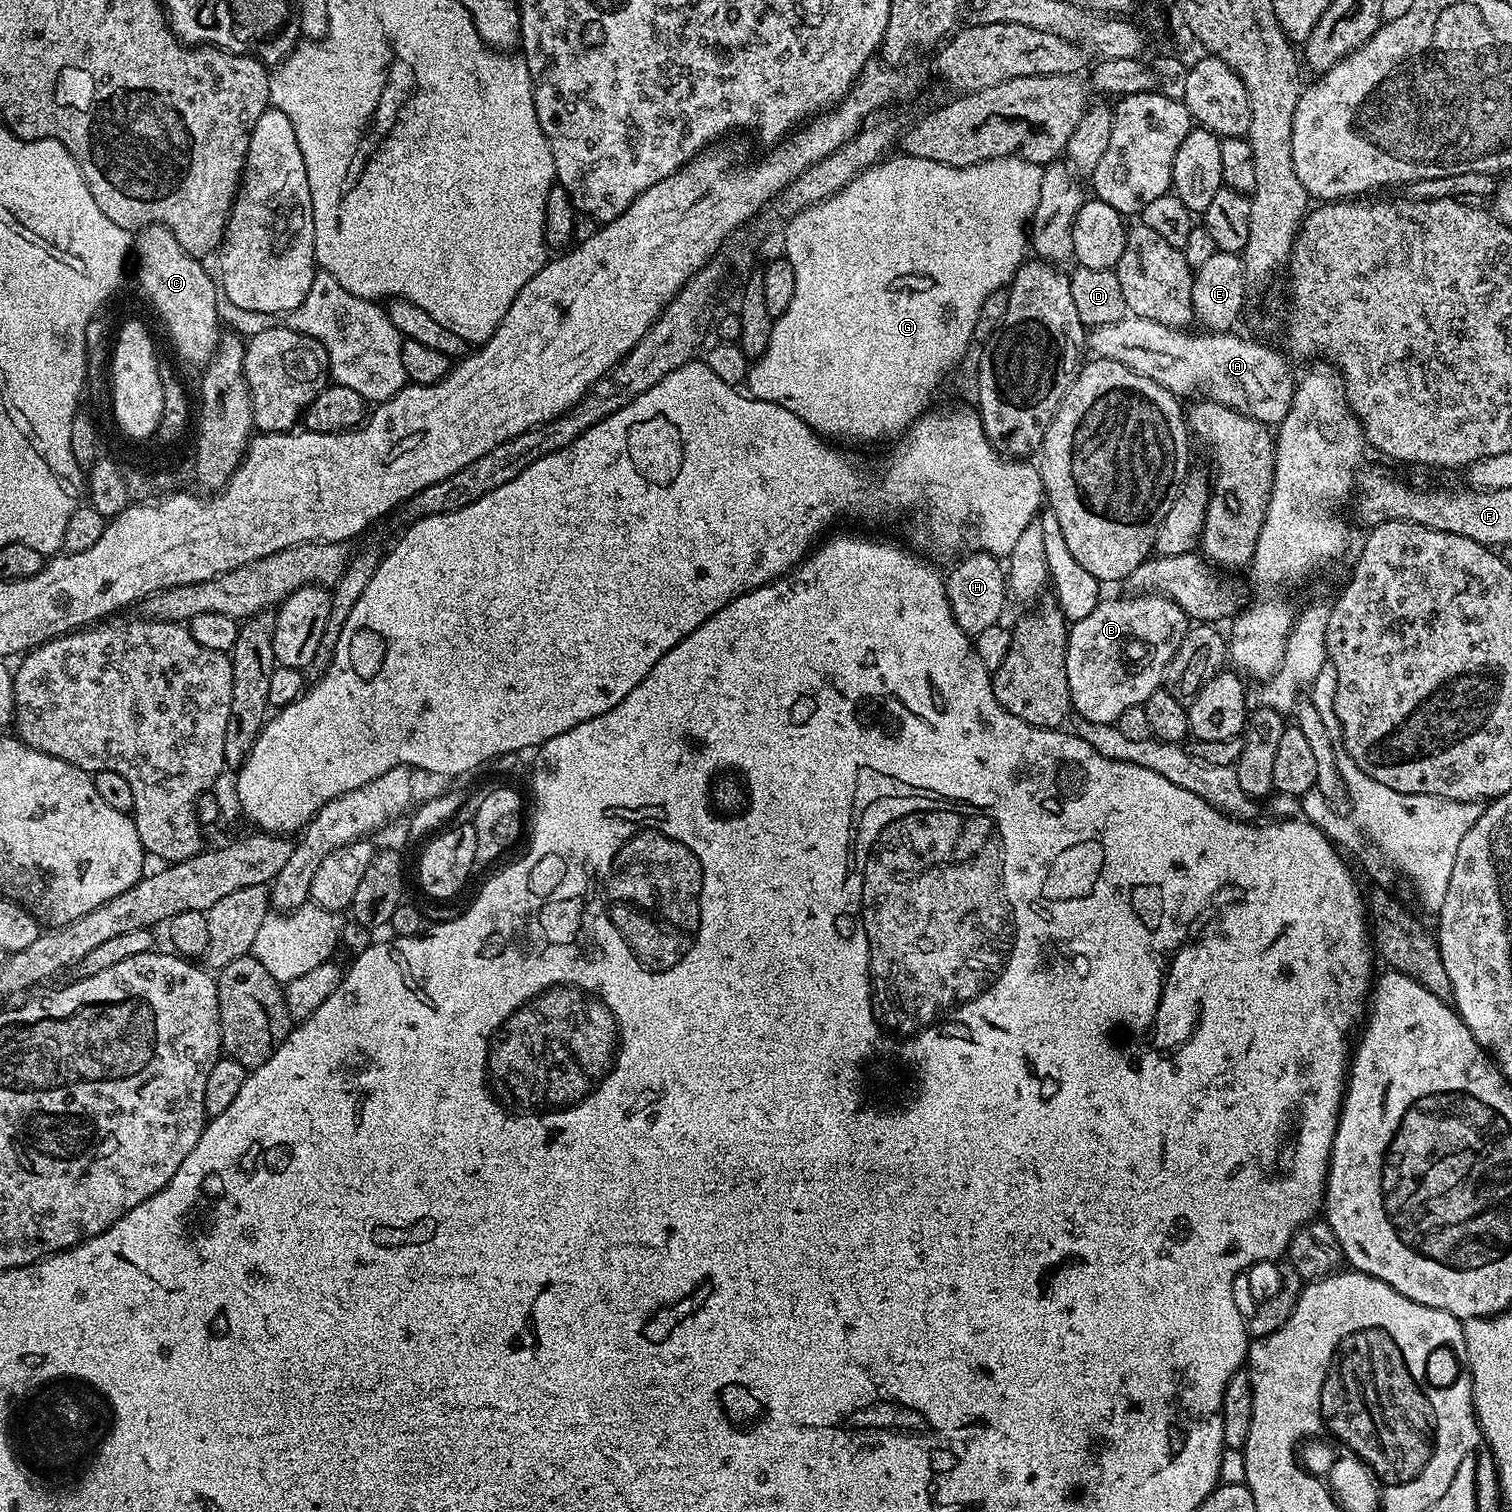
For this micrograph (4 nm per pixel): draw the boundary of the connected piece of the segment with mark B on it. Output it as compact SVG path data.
M1128 594L1125 600L1101 599L1096 609L1068 629L1066 682L1070 682L1072 712L1090 722L1115 725L1126 710L1143 706L1146 698L1163 685L1166 666L1170 658L1174 658L1174 650L1178 650L1189 627L1190 617L1169 596Z

